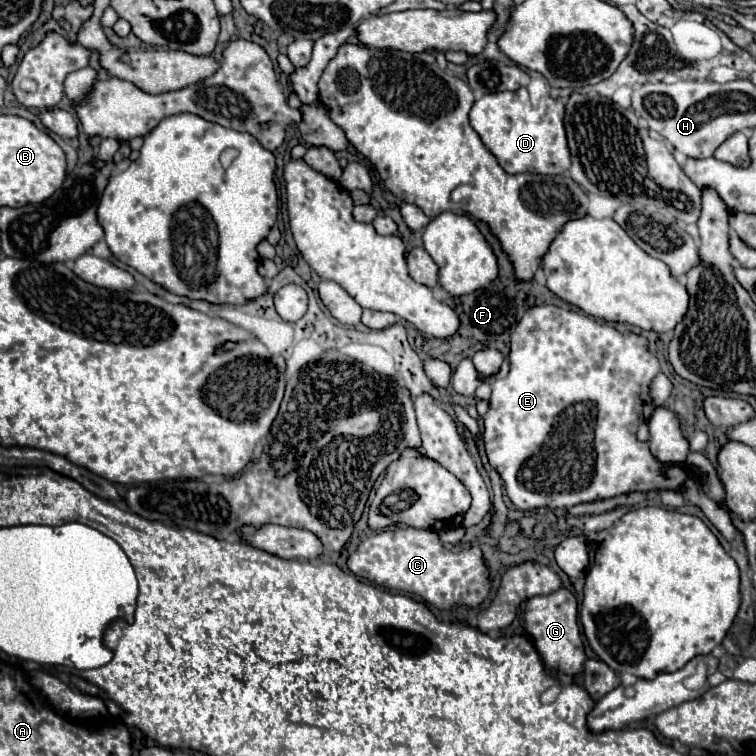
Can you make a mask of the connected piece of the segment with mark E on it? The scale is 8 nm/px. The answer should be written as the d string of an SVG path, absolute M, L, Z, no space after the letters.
M542 304L542 306L532 306L524 312L522 320L516 324L516 330L510 336L510 354L508 354L508 362L510 362L510 372L504 380L496 380L492 384L492 398L490 398L490 410L484 416L484 432L482 432L482 440L484 440L484 448L486 448L486 456L490 466L500 474L500 478L504 480L506 486L506 494L508 498L520 508L520 510L534 510L534 508L570 508L574 504L580 502L596 502L596 500L604 500L604 498L614 498L620 494L630 494L630 492L650 492L650 490L684 490L686 488L686 480L694 478L698 480L698 468L692 464L662 464L658 462L652 452L648 450L646 442L640 442L636 438L636 430L640 424L648 422L648 418L654 412L654 404L652 404L652 396L650 396L650 382L656 378L656 374L660 372L660 362L654 354L650 354L648 350L648 340L640 334L628 332L622 334L618 332L614 326L610 324L600 324L594 318L586 316L586 314L578 314L572 310L564 310L560 306L554 304Z

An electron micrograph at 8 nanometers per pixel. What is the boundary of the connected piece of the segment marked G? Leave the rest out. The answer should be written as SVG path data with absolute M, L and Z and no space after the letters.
M562 588L548 596L530 598L526 602L524 622L526 622L526 632L530 634L530 640L538 650L546 668L556 668L558 672L564 672L568 676L576 676L582 672L586 654L578 628L578 603L570 590Z

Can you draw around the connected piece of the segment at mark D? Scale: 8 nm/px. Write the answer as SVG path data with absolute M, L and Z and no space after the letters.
M528 90L486 94L474 102L470 110L470 124L480 134L486 148L498 158L508 174L562 174L570 168L570 152L564 134L564 106L552 96L544 96L538 104L530 102Z

